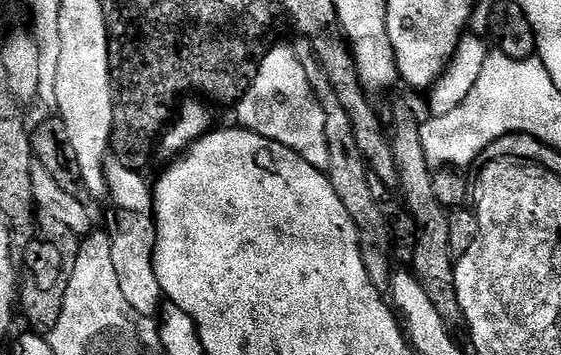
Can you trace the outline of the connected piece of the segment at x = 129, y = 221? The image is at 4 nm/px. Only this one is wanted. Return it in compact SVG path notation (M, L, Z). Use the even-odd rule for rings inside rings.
M118 211L116 217L118 220L114 223L110 240L112 241L112 265L116 269L116 278L120 281L120 290L124 292L128 305L136 309L136 313L157 316L161 312L164 296L154 268L154 250L158 240L158 228L154 222L154 216Z

